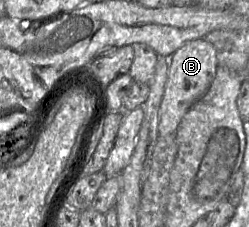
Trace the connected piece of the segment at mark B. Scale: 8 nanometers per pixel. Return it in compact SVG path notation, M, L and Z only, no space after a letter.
M205 38L184 43L169 57L168 75L159 107L158 137L175 135L186 112L208 91L217 67L216 49Z

